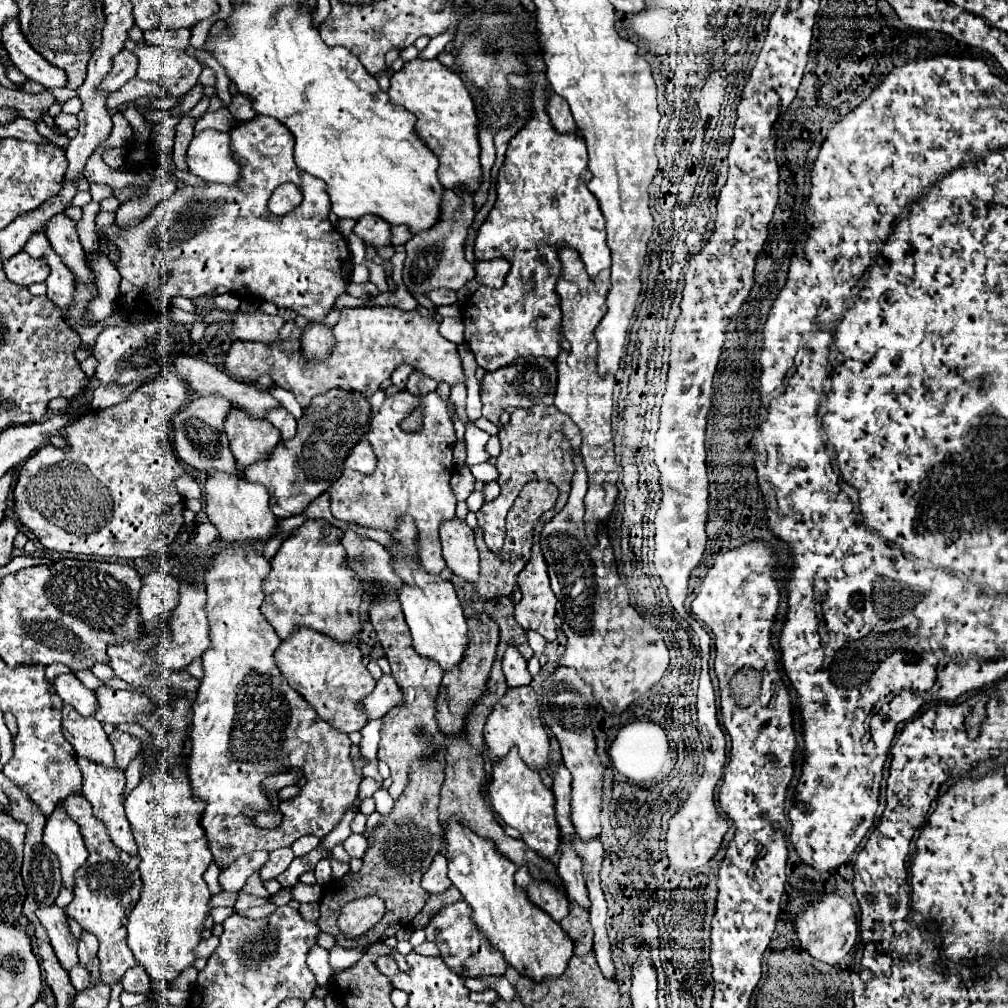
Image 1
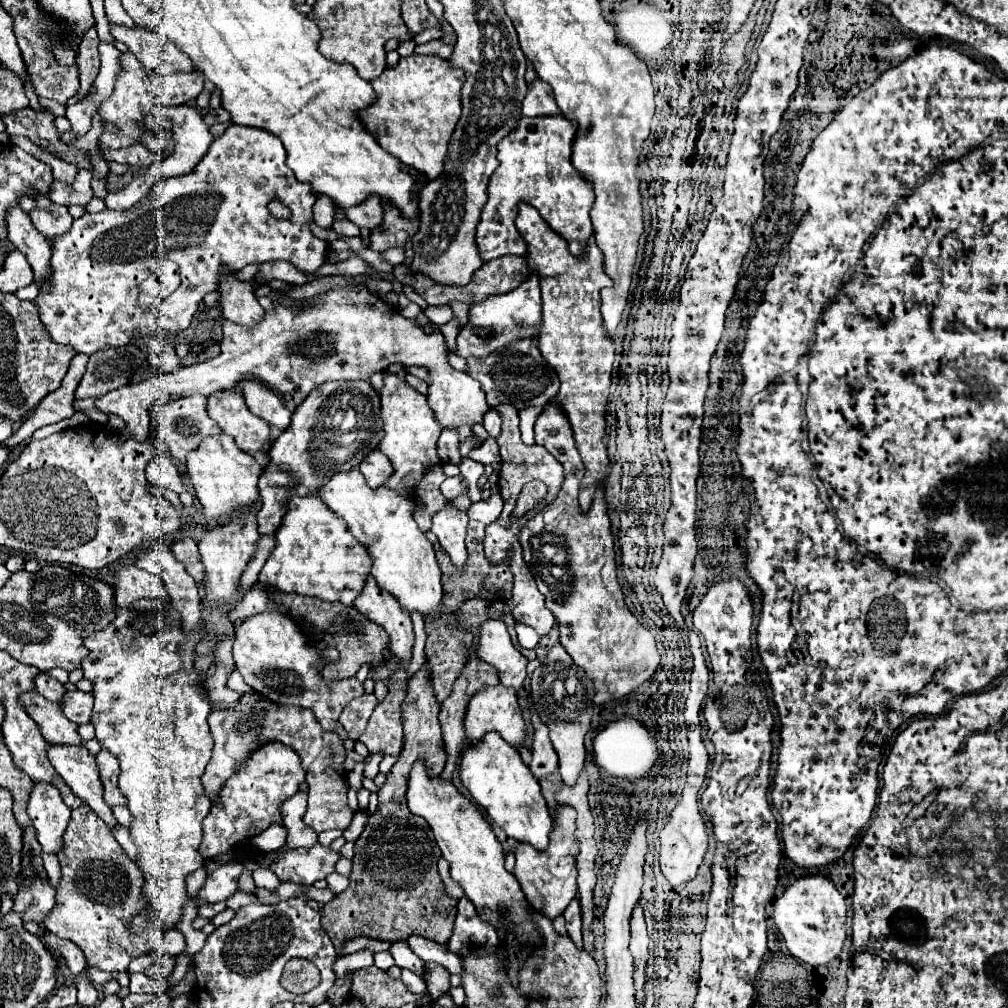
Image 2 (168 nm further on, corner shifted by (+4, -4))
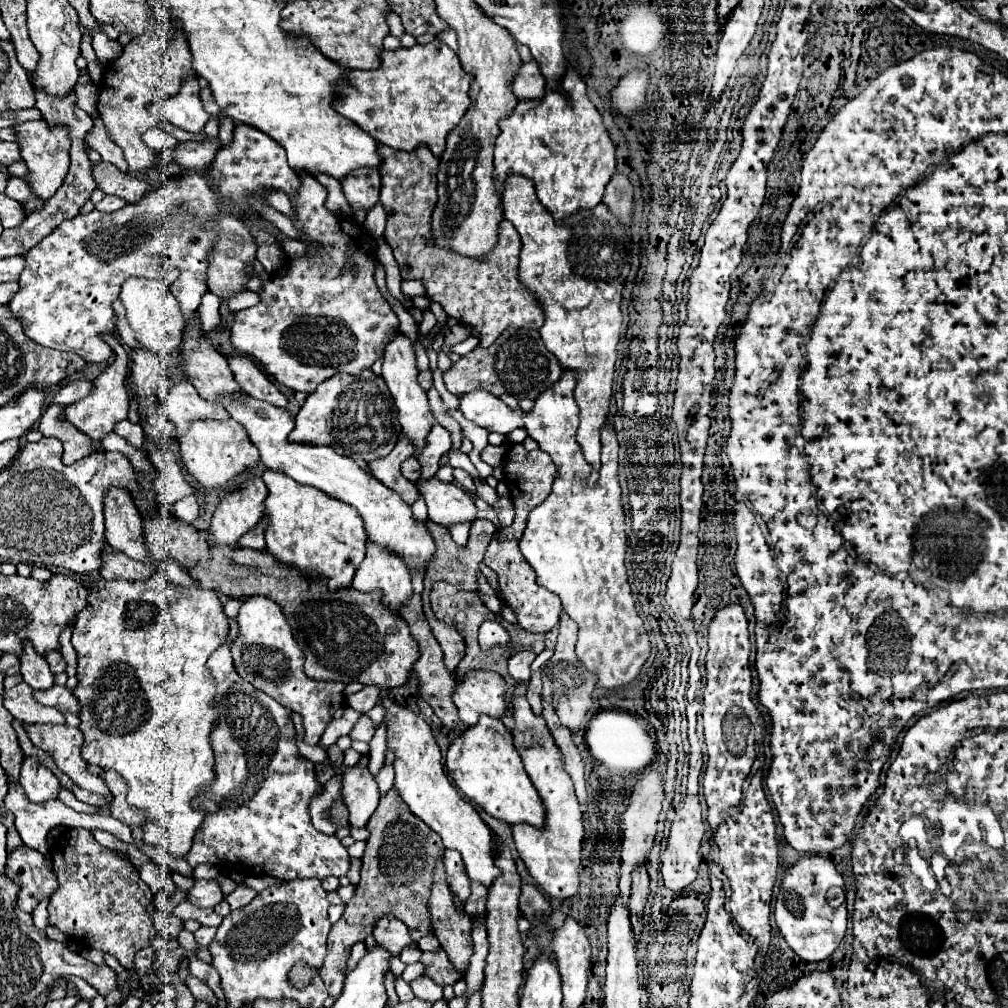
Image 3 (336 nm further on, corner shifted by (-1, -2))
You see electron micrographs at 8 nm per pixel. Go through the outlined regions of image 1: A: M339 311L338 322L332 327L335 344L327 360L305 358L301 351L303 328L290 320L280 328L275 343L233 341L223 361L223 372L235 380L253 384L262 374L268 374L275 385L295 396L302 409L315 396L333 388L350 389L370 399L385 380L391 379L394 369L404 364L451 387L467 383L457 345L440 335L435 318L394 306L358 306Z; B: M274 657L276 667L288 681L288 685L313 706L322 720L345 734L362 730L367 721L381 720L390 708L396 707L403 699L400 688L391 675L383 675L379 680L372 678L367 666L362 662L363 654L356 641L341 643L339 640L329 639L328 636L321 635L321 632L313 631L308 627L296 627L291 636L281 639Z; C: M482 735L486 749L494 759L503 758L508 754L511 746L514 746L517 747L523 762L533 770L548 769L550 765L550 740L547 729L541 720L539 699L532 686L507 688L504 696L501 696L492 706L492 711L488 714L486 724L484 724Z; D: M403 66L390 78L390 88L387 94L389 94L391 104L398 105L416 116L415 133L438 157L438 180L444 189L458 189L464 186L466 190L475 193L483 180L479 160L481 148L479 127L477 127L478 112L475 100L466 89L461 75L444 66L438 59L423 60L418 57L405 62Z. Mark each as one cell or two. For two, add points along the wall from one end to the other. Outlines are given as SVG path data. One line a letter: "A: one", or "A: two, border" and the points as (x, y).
A: one
B: two, border (377, 680), (375, 686), (358, 704), (367, 720)
C: one
D: one

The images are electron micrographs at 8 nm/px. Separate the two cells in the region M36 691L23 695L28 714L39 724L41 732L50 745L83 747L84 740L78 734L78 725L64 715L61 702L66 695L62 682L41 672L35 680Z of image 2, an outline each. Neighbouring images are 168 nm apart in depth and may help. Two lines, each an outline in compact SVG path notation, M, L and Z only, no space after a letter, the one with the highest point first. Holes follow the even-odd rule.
M41 672L35 680L36 692L41 696L44 696L51 702L61 703L66 695L66 688L62 682L52 678L49 674Z
M36 691L23 695L28 714L39 724L41 732L50 745L83 747L84 740L78 734L78 725L64 715L61 703L51 702Z

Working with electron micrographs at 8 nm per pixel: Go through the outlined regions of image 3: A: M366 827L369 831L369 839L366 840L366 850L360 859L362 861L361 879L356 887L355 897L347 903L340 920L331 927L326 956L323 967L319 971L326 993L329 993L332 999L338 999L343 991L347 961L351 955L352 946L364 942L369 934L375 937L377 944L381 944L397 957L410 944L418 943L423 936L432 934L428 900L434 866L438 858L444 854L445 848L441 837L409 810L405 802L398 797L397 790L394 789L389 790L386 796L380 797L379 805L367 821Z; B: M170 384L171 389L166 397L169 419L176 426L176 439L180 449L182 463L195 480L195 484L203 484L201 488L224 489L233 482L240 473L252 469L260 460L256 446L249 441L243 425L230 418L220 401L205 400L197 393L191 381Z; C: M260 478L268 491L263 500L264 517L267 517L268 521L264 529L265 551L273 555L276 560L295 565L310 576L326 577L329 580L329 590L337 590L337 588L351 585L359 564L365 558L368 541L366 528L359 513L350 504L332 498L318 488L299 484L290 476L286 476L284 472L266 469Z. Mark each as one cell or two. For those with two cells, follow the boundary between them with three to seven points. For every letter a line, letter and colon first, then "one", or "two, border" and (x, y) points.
A: two, border (372, 933), (375, 922), (382, 915), (392, 914), (406, 925), (410, 938), (414, 942)
B: two, border (229, 418), (201, 417), (195, 419), (177, 439)
C: one

